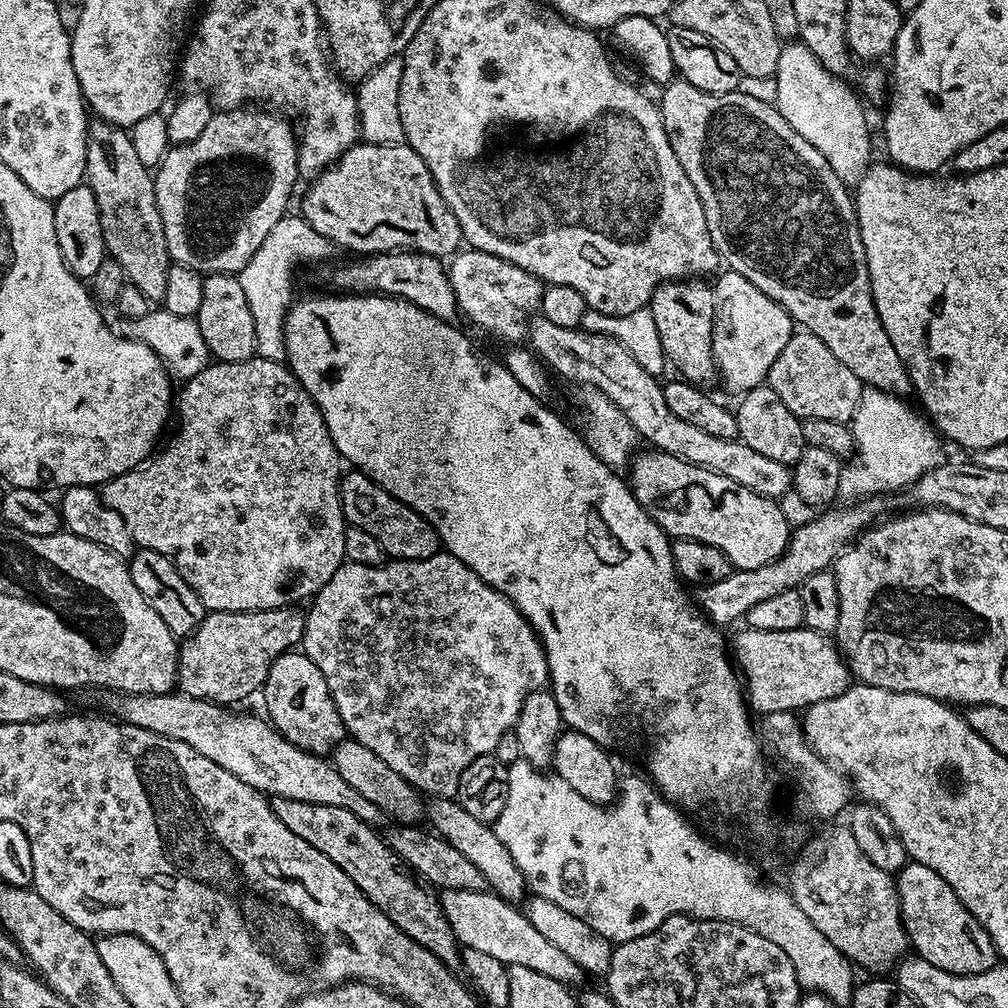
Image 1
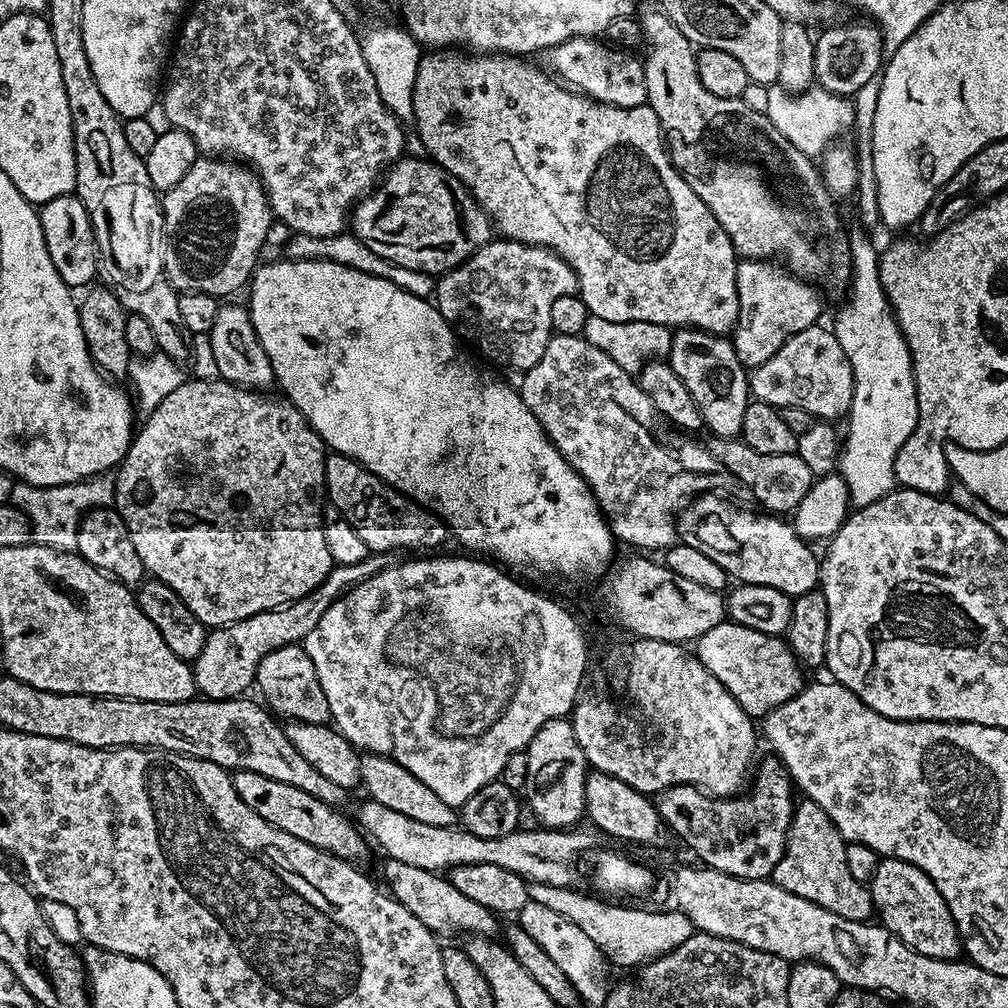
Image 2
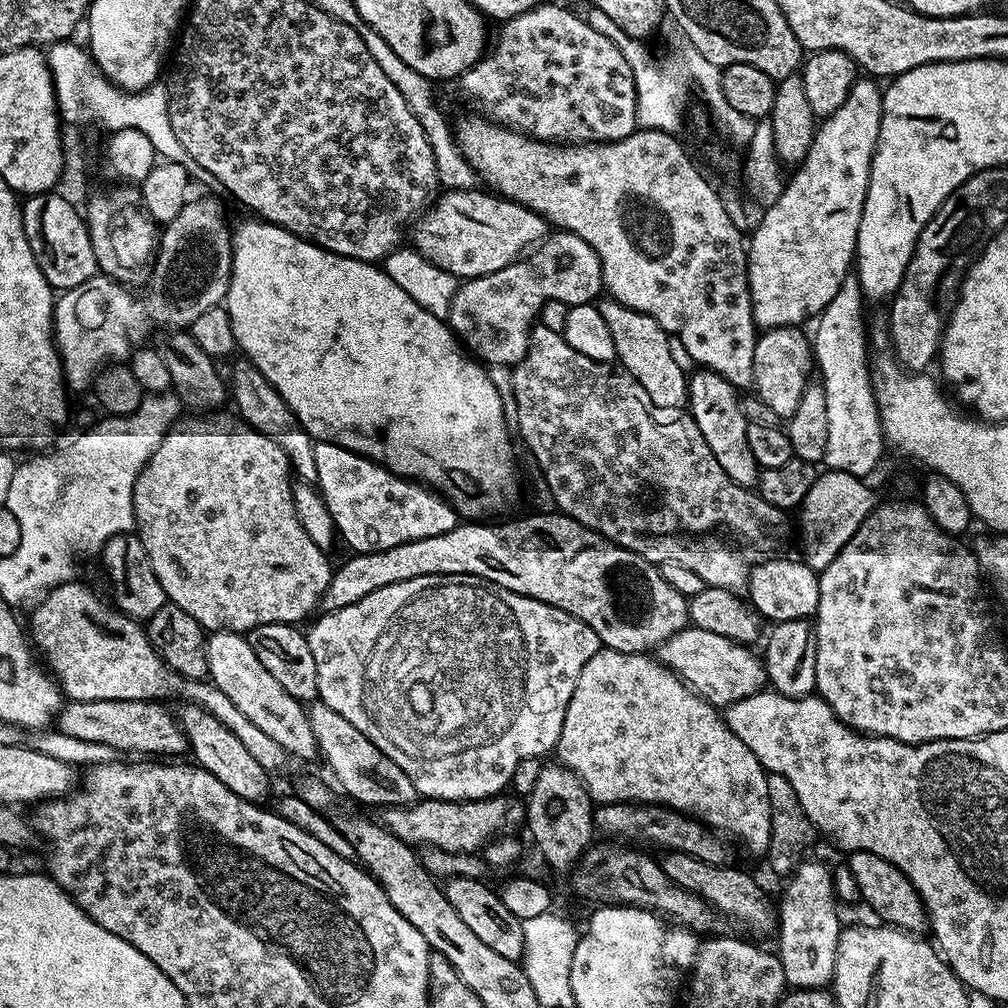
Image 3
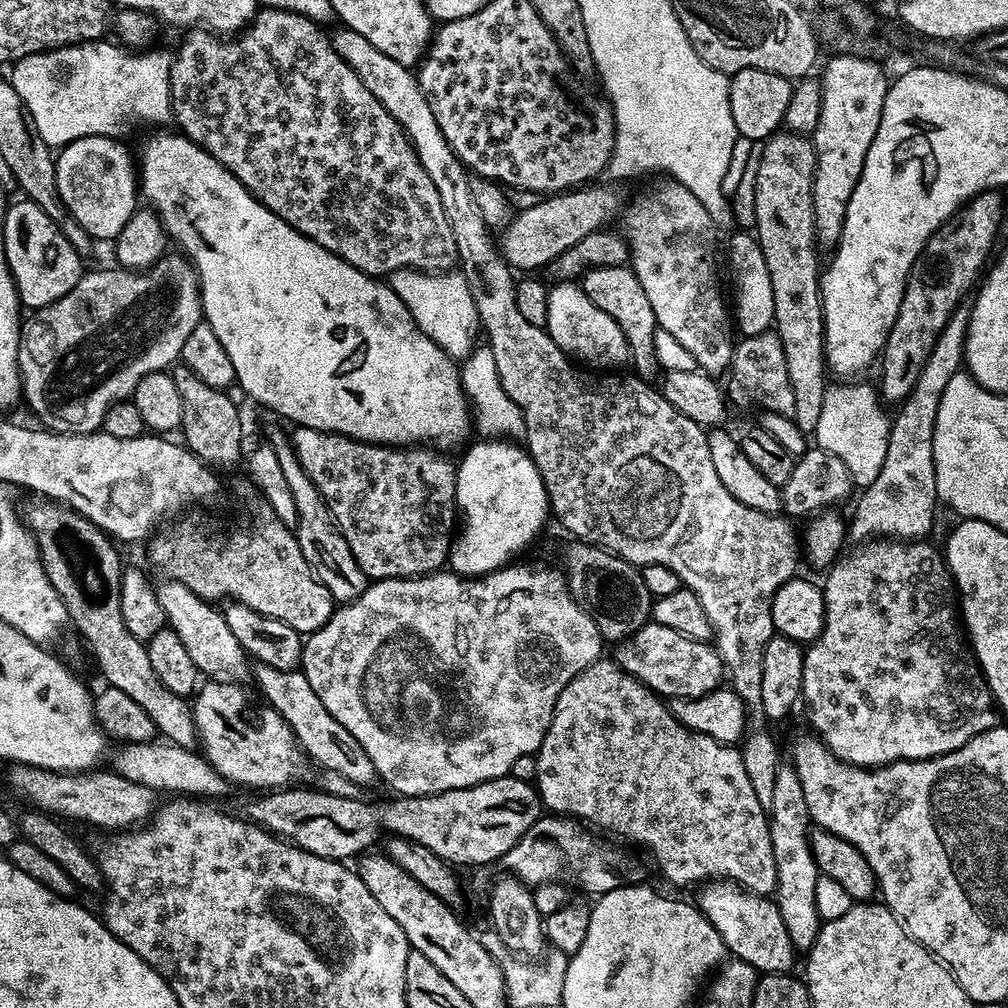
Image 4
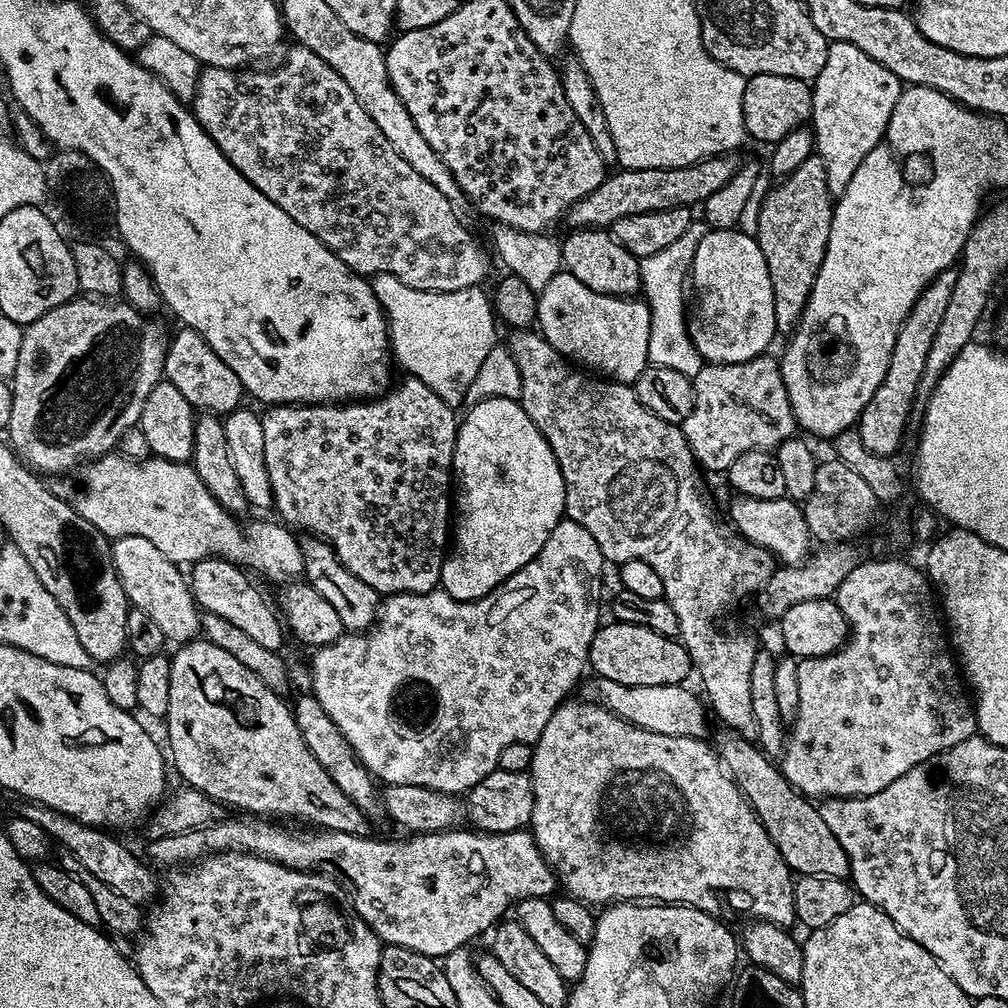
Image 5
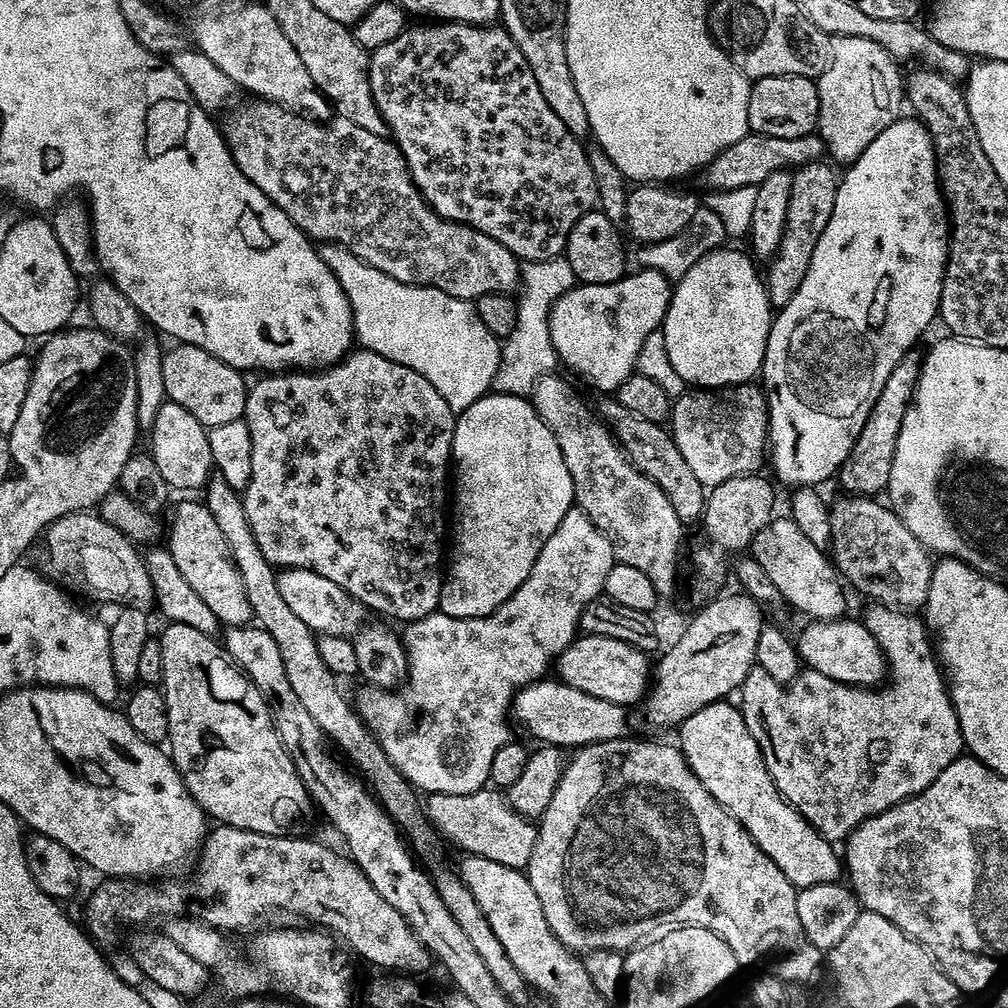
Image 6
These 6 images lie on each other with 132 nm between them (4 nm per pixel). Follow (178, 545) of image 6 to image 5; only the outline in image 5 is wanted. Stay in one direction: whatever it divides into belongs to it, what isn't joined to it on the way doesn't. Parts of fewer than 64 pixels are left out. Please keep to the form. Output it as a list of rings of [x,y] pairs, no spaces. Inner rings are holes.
[[[199,560],[190,568],[192,597],[204,612],[218,614],[218,618],[226,618],[226,622],[238,626],[238,630],[254,638],[254,642],[266,646],[266,650],[280,652],[283,649],[284,636],[286,637],[285,625],[278,617],[277,611],[268,605],[267,598],[248,581],[248,576],[249,573],[245,569],[231,564],[229,560]]]

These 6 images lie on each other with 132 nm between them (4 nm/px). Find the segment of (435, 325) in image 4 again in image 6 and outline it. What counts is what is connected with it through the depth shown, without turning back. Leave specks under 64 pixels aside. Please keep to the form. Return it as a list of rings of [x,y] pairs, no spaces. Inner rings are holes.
[[[325,243],[319,249],[319,254],[320,259],[330,266],[334,278],[338,278],[350,302],[352,331],[363,347],[382,354],[382,358],[390,358],[390,362],[410,366],[410,370],[422,374],[422,378],[426,378],[426,382],[430,382],[430,386],[434,386],[434,390],[438,390],[438,394],[446,398],[448,405],[457,414],[492,388],[492,379],[500,365],[501,341],[490,334],[486,326],[482,326],[482,318],[478,318],[473,301],[454,298],[437,288],[398,282],[382,274],[382,270],[374,270],[374,266],[362,262],[354,254],[350,254],[350,250],[341,248],[338,244]]]

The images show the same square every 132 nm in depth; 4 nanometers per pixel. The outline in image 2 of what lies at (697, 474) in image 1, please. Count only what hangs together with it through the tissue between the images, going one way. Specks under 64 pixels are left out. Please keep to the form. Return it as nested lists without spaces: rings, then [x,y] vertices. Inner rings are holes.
[[[700,494],[685,503],[674,520],[679,543],[702,550],[702,554],[714,558],[733,581],[741,584],[774,586],[774,590],[782,590],[782,594],[793,598],[811,592],[819,585],[817,553],[816,556],[812,553],[813,545],[801,537],[787,519],[759,511],[747,512],[744,509],[747,507],[727,502],[732,503],[720,494]]]

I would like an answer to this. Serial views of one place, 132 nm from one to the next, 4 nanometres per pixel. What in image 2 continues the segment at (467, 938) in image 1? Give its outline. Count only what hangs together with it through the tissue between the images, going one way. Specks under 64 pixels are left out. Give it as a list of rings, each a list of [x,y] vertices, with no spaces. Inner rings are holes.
[[[385,859],[383,863],[385,880],[383,883],[386,885],[387,891],[402,906],[406,906],[406,910],[410,910],[410,914],[414,914],[414,918],[418,918],[418,922],[422,922],[422,926],[426,926],[437,934],[468,932],[467,934],[472,936],[489,938],[497,935],[498,917],[496,913],[486,910],[486,906],[478,906],[478,902],[466,898],[466,894],[454,890],[447,875],[422,870],[422,866],[410,866],[406,862],[397,860]]]

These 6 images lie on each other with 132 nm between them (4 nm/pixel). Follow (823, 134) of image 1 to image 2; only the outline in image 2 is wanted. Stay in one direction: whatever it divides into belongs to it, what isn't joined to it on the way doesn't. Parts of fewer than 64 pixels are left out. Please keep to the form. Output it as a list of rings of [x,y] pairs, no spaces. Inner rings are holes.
[[[817,84],[799,93],[787,93],[772,86],[768,88],[765,116],[796,150],[816,158],[828,144],[841,137],[838,135],[853,127],[854,105],[847,97],[830,93]]]

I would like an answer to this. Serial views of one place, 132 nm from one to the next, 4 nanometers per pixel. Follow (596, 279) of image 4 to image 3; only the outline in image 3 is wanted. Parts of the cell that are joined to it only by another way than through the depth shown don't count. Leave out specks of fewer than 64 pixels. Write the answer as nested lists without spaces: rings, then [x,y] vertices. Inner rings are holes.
[[[611,298],[601,299],[596,304],[596,309],[598,314],[602,314],[606,326],[610,326],[610,338],[614,338],[619,367],[629,372],[638,386],[642,386],[642,390],[650,394],[650,402],[654,402],[654,406],[683,409],[688,402],[688,376],[682,366],[674,362],[674,354],[670,354],[669,335],[664,328],[658,326],[654,318]]]

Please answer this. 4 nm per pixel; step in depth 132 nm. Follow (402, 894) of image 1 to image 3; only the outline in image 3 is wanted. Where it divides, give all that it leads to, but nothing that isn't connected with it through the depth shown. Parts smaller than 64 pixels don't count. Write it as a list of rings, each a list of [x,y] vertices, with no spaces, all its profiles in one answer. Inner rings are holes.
[[[184,702],[178,707],[180,708],[175,711],[174,715],[188,741],[190,755],[193,756],[191,759],[199,767],[214,774],[214,778],[218,778],[218,782],[222,782],[226,790],[234,790],[238,798],[249,800],[251,804],[260,804],[263,796],[268,792],[270,776],[262,766],[258,766],[258,762],[254,762],[254,757],[248,753],[246,746],[238,739],[238,734],[222,726],[212,714],[197,704]]]

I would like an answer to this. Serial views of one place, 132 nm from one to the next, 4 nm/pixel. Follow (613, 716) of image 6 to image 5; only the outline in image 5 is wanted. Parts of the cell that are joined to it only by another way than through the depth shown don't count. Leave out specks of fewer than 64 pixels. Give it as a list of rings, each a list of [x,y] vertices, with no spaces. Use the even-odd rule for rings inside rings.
[[[592,678],[592,681],[586,684],[583,685],[583,688],[585,687],[583,695],[589,701],[603,704],[614,715],[620,716],[634,726],[654,730],[654,734],[670,734],[674,738],[699,740],[709,735],[707,733],[709,713],[706,711],[705,701],[699,695],[696,697],[684,684],[622,686],[622,682],[610,682],[599,678]],[[704,708],[706,713],[704,713]]]

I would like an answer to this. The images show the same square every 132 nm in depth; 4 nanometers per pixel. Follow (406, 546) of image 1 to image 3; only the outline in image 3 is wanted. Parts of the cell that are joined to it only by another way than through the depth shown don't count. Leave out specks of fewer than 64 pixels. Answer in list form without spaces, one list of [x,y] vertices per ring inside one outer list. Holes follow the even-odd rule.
[[[322,440],[314,443],[314,466],[318,466],[315,487],[334,518],[339,539],[345,540],[352,547],[353,553],[388,550],[390,546],[402,546],[402,542],[434,538],[434,534],[446,534],[446,530],[456,528],[458,513],[439,492],[429,485],[409,480],[407,476],[396,475],[368,456],[360,456],[342,446]]]

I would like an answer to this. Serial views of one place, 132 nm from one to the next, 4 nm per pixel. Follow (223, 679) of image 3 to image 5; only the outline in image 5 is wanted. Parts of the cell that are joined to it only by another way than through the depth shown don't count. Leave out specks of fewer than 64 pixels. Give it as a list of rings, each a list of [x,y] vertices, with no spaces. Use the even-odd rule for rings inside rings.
[[[118,536],[111,541],[112,561],[116,567],[116,577],[122,582],[122,590],[126,594],[129,605],[146,614],[162,630],[165,641],[179,646],[189,640],[197,639],[201,635],[201,609],[195,598],[189,581],[181,569],[154,542],[137,536]]]

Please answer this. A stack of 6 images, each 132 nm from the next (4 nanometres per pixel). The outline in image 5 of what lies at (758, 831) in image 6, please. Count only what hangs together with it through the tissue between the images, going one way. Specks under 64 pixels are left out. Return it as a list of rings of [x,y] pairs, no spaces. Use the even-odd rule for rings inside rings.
[[[724,734],[718,743],[718,755],[728,775],[736,781],[748,805],[756,812],[756,817],[770,834],[778,854],[787,862],[793,873],[800,876],[829,876],[839,880],[848,880],[850,862],[842,842],[834,838],[830,826],[822,822],[819,807],[803,792],[796,791],[792,783],[780,773],[779,767],[770,761],[769,753],[761,750],[751,739],[735,734]]]

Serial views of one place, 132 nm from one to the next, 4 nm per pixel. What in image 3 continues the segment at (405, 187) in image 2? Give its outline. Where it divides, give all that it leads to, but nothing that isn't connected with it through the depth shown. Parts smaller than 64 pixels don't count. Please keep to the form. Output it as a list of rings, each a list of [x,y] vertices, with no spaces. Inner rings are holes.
[[[441,191],[431,207],[421,212],[410,228],[411,247],[451,276],[464,280],[493,274],[519,260],[544,240],[550,228],[548,221],[534,210],[491,191],[480,191]]]

